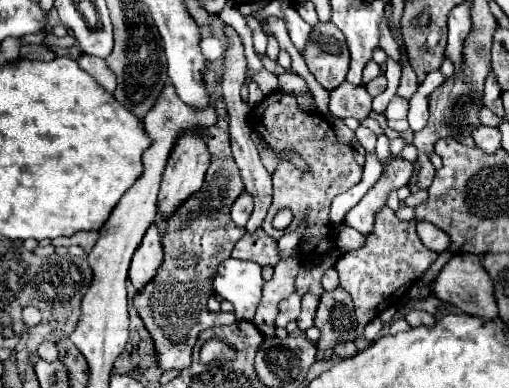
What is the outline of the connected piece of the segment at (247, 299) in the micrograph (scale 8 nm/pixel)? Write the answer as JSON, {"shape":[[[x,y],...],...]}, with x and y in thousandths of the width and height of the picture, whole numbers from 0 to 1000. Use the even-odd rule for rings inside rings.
{"shape":[[[450,665],[430,680],[418,747],[438,773],[458,778],[466,825],[497,825],[517,747],[513,686],[505,675]]]}

